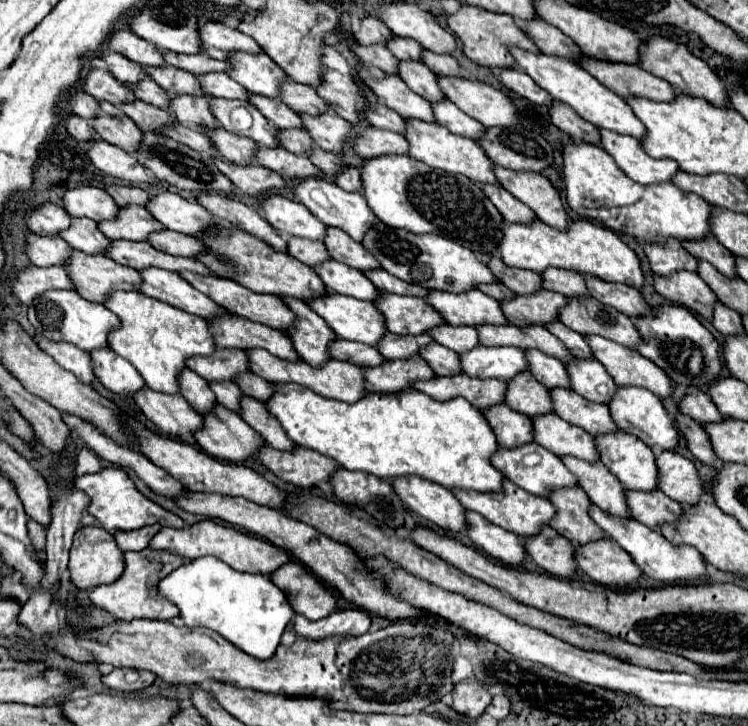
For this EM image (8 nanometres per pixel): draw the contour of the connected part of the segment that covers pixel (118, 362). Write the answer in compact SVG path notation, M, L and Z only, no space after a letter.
M100 348L98 352L90 352L90 358L94 364L94 374L110 392L134 394L136 390L146 386L136 368L110 348Z

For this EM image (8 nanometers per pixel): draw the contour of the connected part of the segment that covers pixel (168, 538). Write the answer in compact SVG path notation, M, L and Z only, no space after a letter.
M202 520L202 522L198 522L190 528L182 528L182 530L162 528L150 542L150 548L166 550L166 552L172 552L178 556L186 556L190 560L202 558L202 556L216 556L238 572L252 572L252 574L266 574L266 576L272 576L274 570L278 570L280 566L290 562L290 554L286 550L282 550L270 542L264 542L256 536L242 534L242 532L234 530L232 526L224 526L214 520Z

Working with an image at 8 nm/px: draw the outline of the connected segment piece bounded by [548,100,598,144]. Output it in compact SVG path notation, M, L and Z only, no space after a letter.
M554 100L550 104L550 120L562 130L566 132L572 140L580 140L580 142L590 142L590 144L598 144L598 128L586 120L582 120L568 104L562 104L558 100Z

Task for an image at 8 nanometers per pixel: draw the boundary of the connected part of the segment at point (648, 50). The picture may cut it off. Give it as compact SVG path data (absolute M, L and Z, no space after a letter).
M654 34L640 44L640 56L642 56L642 60L638 60L638 66L644 68L646 72L666 80L672 88L676 88L676 92L688 94L688 96L702 96L716 106L726 106L728 94L726 94L726 88L720 82L720 78L708 68L708 64L704 60L696 58L684 44Z

